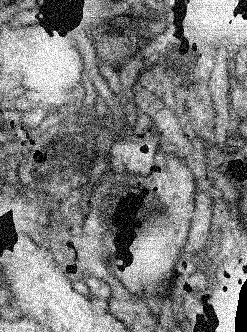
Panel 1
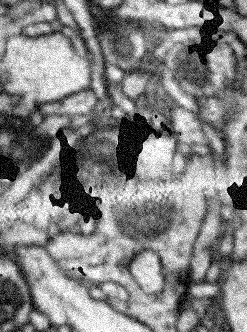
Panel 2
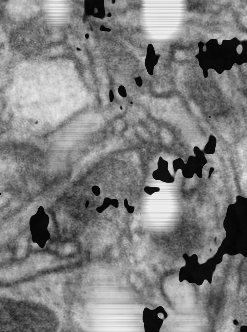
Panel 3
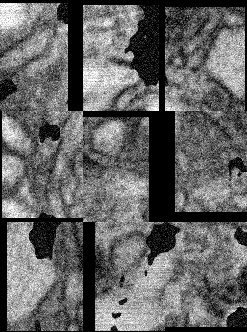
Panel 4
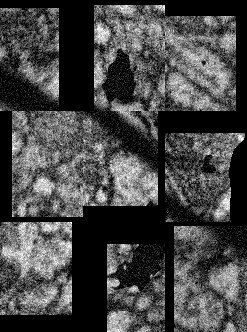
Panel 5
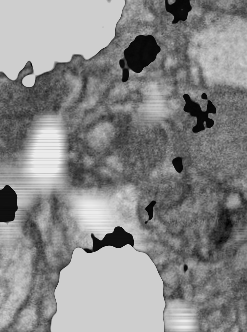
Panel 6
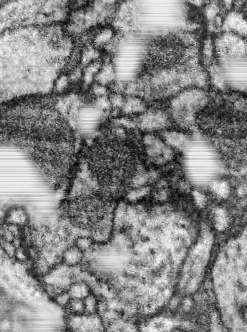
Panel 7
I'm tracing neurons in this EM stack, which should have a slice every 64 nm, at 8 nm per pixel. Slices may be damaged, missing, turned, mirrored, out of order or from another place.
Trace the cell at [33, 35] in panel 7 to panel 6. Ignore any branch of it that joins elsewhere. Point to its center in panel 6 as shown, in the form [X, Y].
[232, 52]

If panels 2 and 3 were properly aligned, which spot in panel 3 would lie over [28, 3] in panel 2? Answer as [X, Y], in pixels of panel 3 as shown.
[33, 27]

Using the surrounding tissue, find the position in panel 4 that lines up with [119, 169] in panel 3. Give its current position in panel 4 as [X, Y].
[186, 121]

